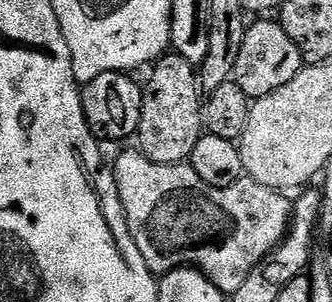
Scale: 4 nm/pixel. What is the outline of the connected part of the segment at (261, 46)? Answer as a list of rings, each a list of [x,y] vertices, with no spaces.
[[[256,20],[247,27],[242,40],[242,48],[238,48],[238,60],[234,60],[231,81],[235,82],[236,89],[245,99],[255,100],[270,96],[270,92],[278,92],[282,84],[290,84],[294,76],[305,65],[305,60],[300,55],[300,49],[296,46],[279,21]]]

